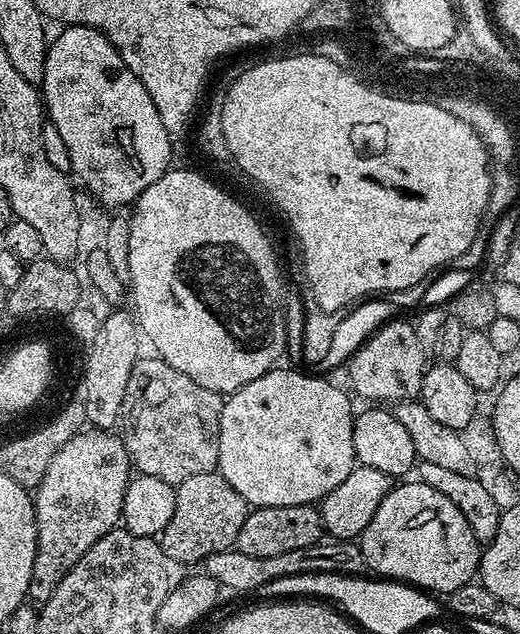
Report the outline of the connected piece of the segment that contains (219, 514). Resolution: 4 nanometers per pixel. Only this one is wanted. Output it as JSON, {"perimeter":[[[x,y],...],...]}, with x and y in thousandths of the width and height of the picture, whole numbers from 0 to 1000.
{"perimeter":[[[421,743],[373,748],[373,754],[358,754],[358,760],[337,765],[337,771],[335,817],[327,817],[319,836],[304,847],[319,883],[333,891],[377,890],[383,883],[385,888],[398,886],[421,871],[440,869],[481,806],[465,779],[458,779]]]}

